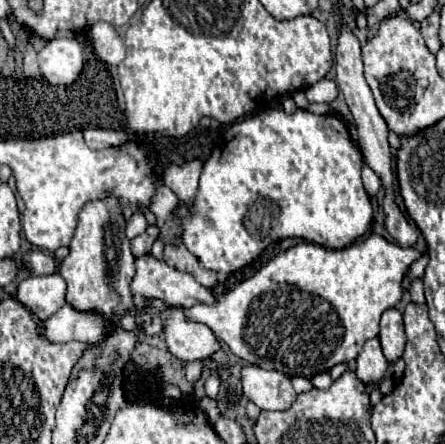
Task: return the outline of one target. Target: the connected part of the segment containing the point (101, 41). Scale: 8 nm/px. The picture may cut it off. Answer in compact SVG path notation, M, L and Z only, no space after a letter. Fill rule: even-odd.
M98 21L90 27L90 33L92 33L92 39L94 39L94 53L104 63L118 65L124 59L124 55L126 55L124 41L110 23Z

